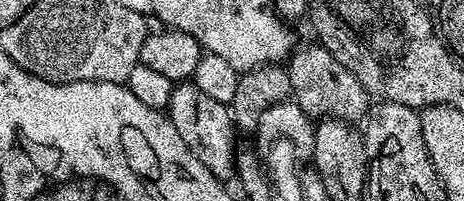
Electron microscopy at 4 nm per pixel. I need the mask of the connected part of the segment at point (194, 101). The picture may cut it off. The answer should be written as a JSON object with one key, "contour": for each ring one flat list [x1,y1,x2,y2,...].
{"contour":[[185,80,173,85,172,99,168,102,166,113,174,128,178,128,178,136,186,140,186,148,190,148,190,152,194,152,194,156,198,156,198,160,202,160,202,164,210,168,215,178,228,180,231,174,233,177,237,173,238,131,236,123,232,121,231,109,225,103,206,96,202,88,198,88,191,80]]}

